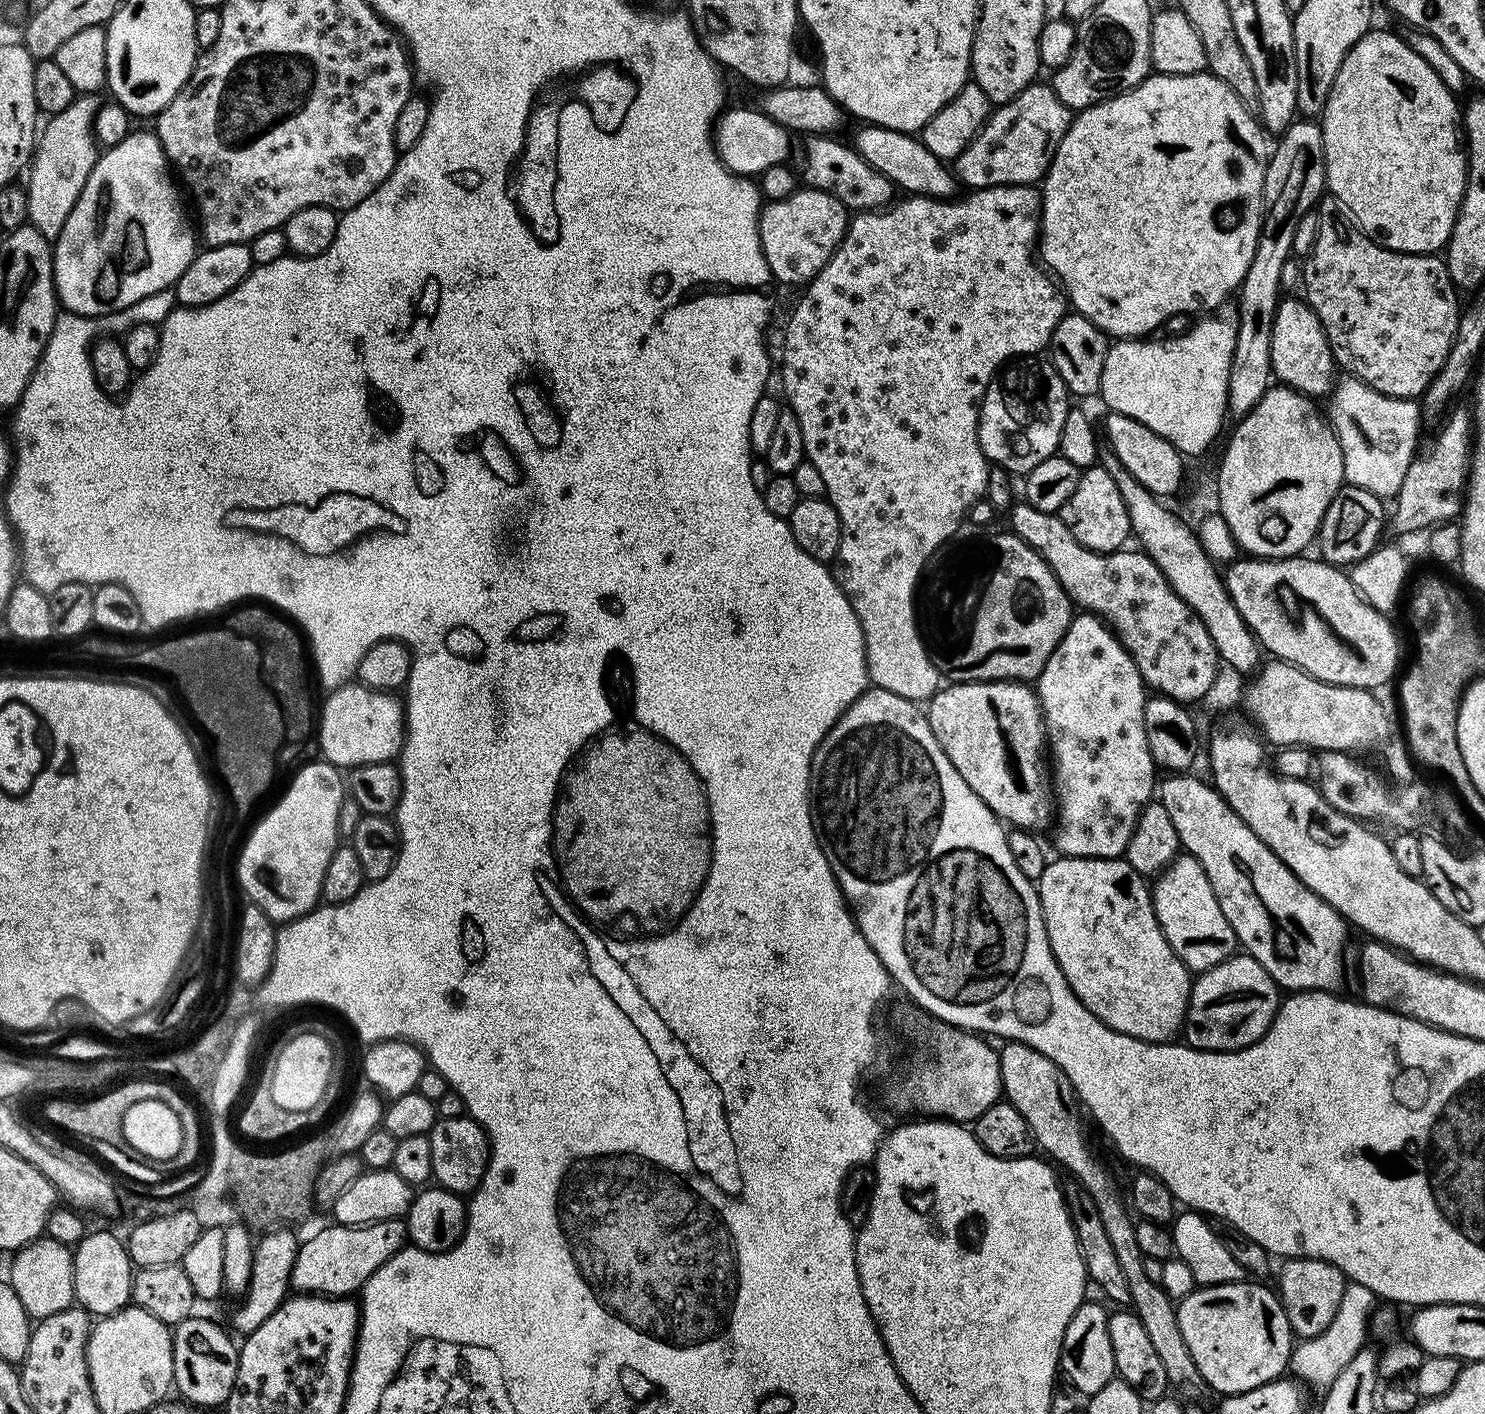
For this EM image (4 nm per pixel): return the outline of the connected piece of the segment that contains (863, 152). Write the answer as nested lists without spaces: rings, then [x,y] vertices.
[[[860,126],[856,132],[856,140],[854,139],[854,147],[858,155],[866,158],[870,166],[874,166],[874,170],[886,174],[886,178],[890,178],[890,182],[905,193],[933,198],[952,198],[957,195],[958,181],[953,169],[945,161],[930,154],[923,139],[915,135],[889,128]]]

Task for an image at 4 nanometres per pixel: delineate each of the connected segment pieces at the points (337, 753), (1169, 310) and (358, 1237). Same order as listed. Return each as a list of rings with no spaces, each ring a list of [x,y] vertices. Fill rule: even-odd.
[[[344,682],[341,688],[327,693],[327,716],[324,733],[318,736],[323,759],[341,770],[362,764],[383,764],[399,757],[406,735],[406,708],[391,692],[377,692],[359,682]]]
[[[1205,70],[1203,72],[1195,72],[1189,76],[1166,76],[1163,74],[1149,75],[1148,79],[1144,80],[1138,86],[1134,86],[1129,92],[1119,92],[1107,100],[1100,101],[1099,104],[1091,104],[1089,108],[1077,111],[1070,127],[1066,130],[1066,134],[1062,138],[1062,142],[1058,146],[1058,150],[1054,154],[1052,164],[1048,167],[1048,172],[1044,175],[1042,187],[1039,189],[1040,194],[1040,230],[1038,233],[1038,256],[1042,261],[1043,267],[1058,281],[1067,303],[1071,305],[1075,311],[1079,312],[1081,316],[1090,318],[1090,322],[1094,322],[1094,326],[1098,326],[1103,332],[1107,332],[1112,338],[1144,338],[1159,326],[1163,320],[1168,320],[1171,316],[1176,316],[1179,312],[1200,312],[1196,314],[1208,314],[1211,308],[1216,308],[1228,295],[1235,293],[1239,289],[1240,284],[1246,278],[1246,270],[1250,270],[1250,262],[1254,262],[1254,250],[1258,242],[1258,234],[1260,233],[1260,222],[1262,219],[1262,200],[1256,191],[1252,188],[1247,188],[1247,192],[1251,194],[1250,198],[1240,198],[1240,204],[1236,204],[1236,198],[1228,198],[1228,192],[1224,192],[1224,183],[1229,177],[1233,175],[1232,163],[1235,162],[1238,167],[1256,168],[1261,167],[1262,161],[1266,156],[1266,148],[1264,152],[1264,138],[1265,133],[1262,131],[1261,121],[1255,115],[1248,113],[1249,105],[1245,101],[1240,100],[1234,94],[1234,90],[1230,90],[1230,86],[1226,86],[1226,82],[1222,82],[1218,77],[1212,75],[1211,72]],[[1200,124],[1204,124],[1204,140],[1196,141],[1196,131],[1199,130]],[[1209,181],[1212,188],[1216,188],[1216,192],[1212,192],[1212,198],[1202,198],[1196,196],[1196,188],[1192,188],[1192,184],[1198,182]]]
[[[397,1218],[395,1220],[379,1220],[373,1224],[337,1224],[335,1222],[329,1223],[329,1228],[324,1228],[321,1232],[316,1232],[308,1241],[301,1243],[296,1249],[296,1261],[292,1267],[292,1283],[291,1287],[300,1294],[319,1294],[322,1296],[343,1296],[345,1298],[351,1297],[353,1294],[359,1293],[363,1289],[364,1283],[369,1280],[385,1262],[394,1254],[398,1254],[400,1249],[405,1247],[408,1240],[408,1226],[403,1219]]]

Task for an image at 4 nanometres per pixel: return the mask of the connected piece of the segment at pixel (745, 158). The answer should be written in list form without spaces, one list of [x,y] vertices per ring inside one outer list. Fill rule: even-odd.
[[[757,107],[721,111],[713,125],[713,144],[719,160],[731,172],[745,178],[759,176],[767,167],[785,163],[790,154],[791,135]]]

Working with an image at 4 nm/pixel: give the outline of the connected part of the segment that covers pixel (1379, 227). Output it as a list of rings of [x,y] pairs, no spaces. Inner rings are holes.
[[[1369,30],[1365,36],[1358,38],[1358,42],[1354,42],[1354,46],[1346,54],[1342,62],[1342,70],[1338,70],[1338,78],[1334,78],[1330,98],[1324,107],[1324,115],[1319,121],[1324,139],[1326,188],[1340,203],[1347,206],[1360,229],[1371,240],[1378,241],[1382,247],[1395,252],[1436,254],[1447,245],[1448,239],[1452,236],[1456,215],[1468,181],[1468,157],[1465,145],[1462,143],[1462,108],[1457,97],[1453,96],[1450,90],[1446,90],[1446,82],[1442,82],[1442,78],[1438,78],[1438,74],[1434,74],[1434,70],[1430,70],[1430,66],[1426,66],[1426,62],[1409,49],[1407,39],[1403,35],[1395,36],[1392,32],[1376,31]]]

